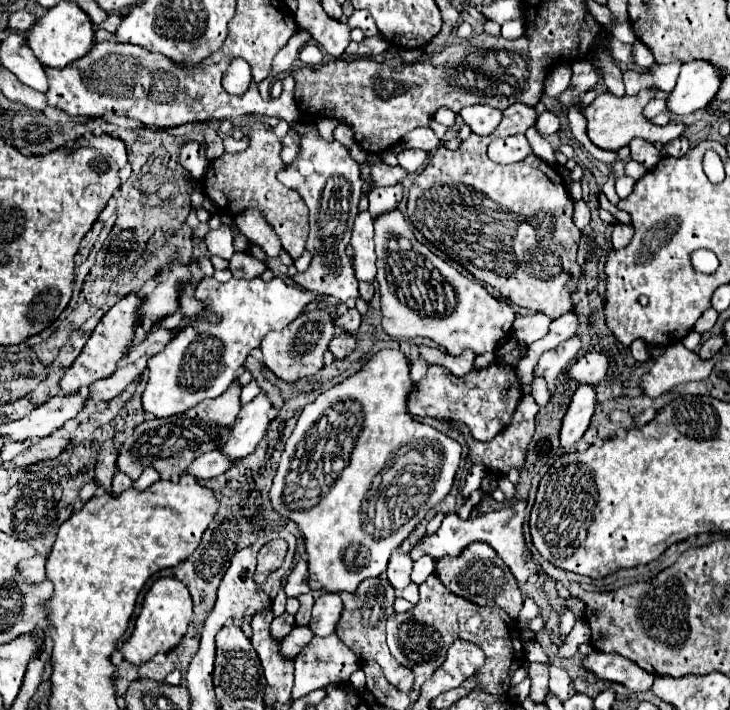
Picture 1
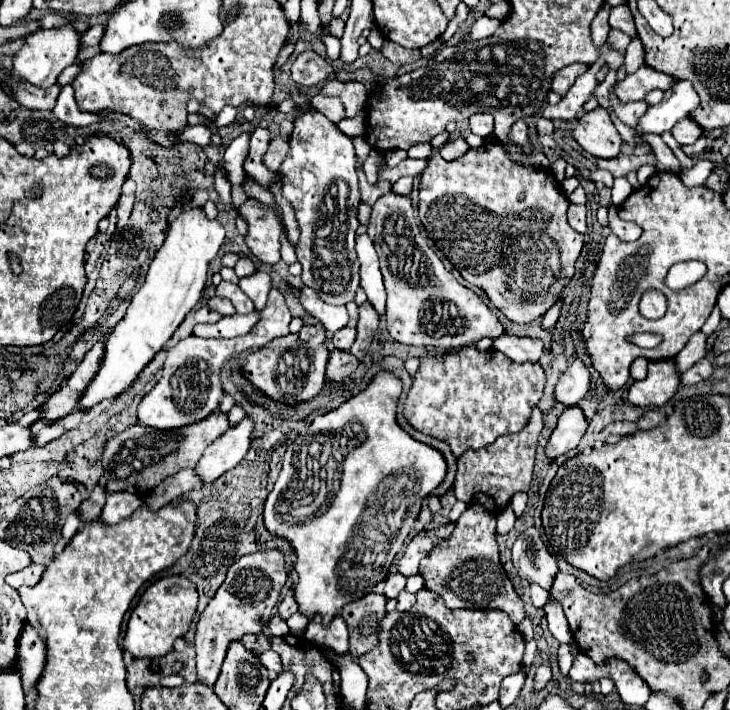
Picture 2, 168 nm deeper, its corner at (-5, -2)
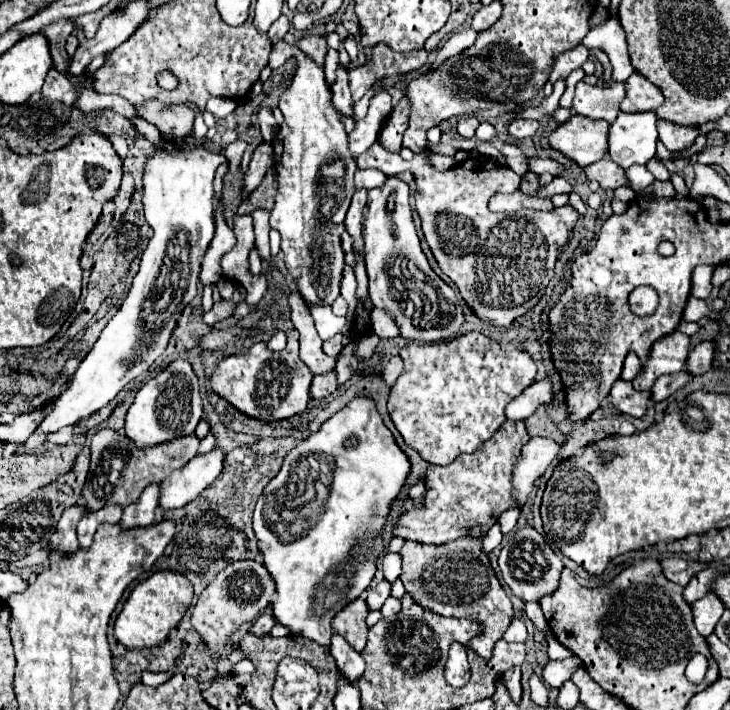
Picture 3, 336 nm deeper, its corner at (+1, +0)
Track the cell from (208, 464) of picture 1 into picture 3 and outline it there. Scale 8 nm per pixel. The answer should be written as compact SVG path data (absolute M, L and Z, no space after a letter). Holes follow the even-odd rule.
M157 486L145 488L141 498L133 504L129 504L123 510L123 516L119 520L121 530L131 530L131 528L143 528L153 524L153 512L157 508Z

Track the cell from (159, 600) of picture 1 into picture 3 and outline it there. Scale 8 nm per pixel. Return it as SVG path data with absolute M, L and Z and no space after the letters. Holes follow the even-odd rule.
M171 570L151 574L149 578L145 578L143 582L139 582L133 588L129 600L125 602L123 610L119 612L119 616L115 620L115 638L125 648L159 646L161 642L167 640L169 630L179 624L179 620L191 606L191 598L193 598L193 586L189 584L189 580L185 580L185 576L171 572Z

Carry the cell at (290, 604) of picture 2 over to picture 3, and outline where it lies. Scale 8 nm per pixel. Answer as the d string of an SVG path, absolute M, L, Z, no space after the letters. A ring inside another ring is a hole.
M263 614L263 616L259 616L259 618L255 620L255 624L249 628L249 632L261 638L261 636L265 636L273 626L275 626L273 616L271 616L271 614Z

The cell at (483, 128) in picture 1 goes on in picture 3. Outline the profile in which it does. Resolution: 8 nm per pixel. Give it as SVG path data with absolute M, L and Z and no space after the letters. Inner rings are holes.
M461 116L461 118L457 120L457 128L455 128L455 130L457 130L461 136L465 136L465 138L473 138L477 126L479 126L479 118L475 118L475 116Z

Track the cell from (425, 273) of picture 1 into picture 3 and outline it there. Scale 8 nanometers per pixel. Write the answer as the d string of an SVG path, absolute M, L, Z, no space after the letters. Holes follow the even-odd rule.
M387 176L381 188L367 192L363 216L365 264L369 274L371 300L397 320L401 336L411 342L441 342L461 334L463 312L455 304L455 290L449 288L429 266L409 206L409 186L397 176Z

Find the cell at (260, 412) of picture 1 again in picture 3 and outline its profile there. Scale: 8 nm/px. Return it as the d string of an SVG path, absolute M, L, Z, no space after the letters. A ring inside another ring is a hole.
M215 448L203 456L195 456L193 460L189 460L189 464L161 480L159 508L169 512L195 500L205 488L209 488L217 480L217 476L221 474L223 458L223 452Z

